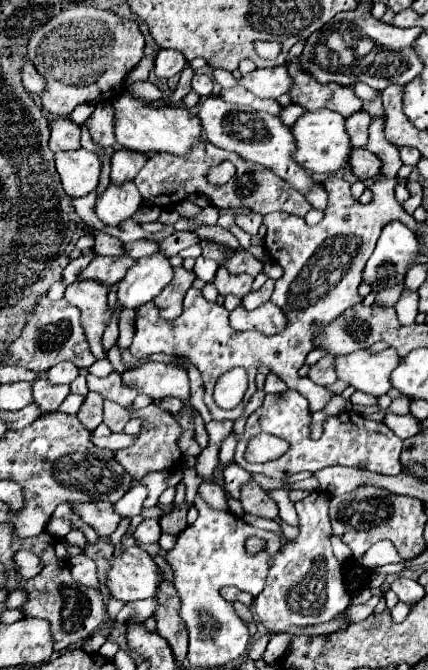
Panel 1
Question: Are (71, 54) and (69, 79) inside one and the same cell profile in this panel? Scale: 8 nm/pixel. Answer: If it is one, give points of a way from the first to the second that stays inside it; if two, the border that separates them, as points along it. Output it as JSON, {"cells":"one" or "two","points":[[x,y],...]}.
{"cells":"one","points":[[67,67]]}

